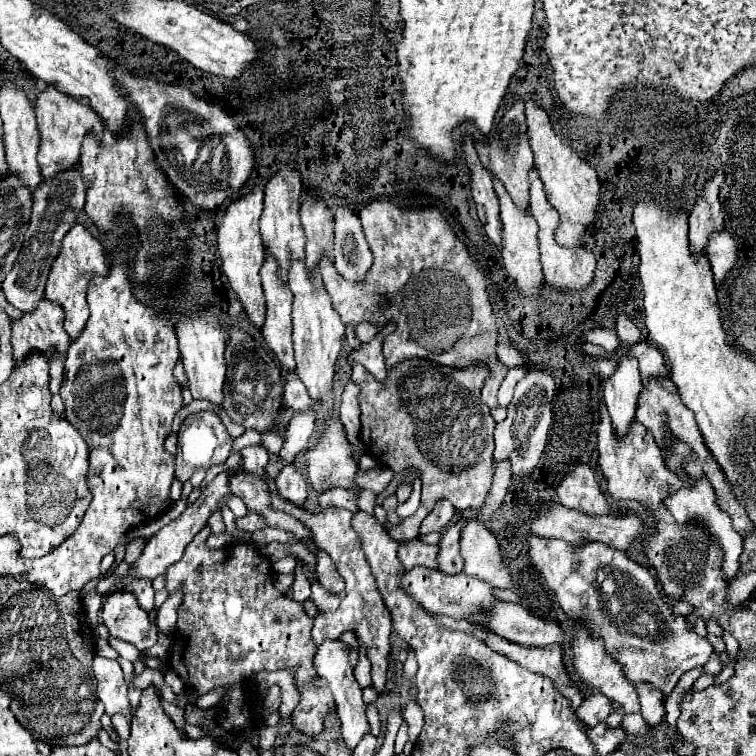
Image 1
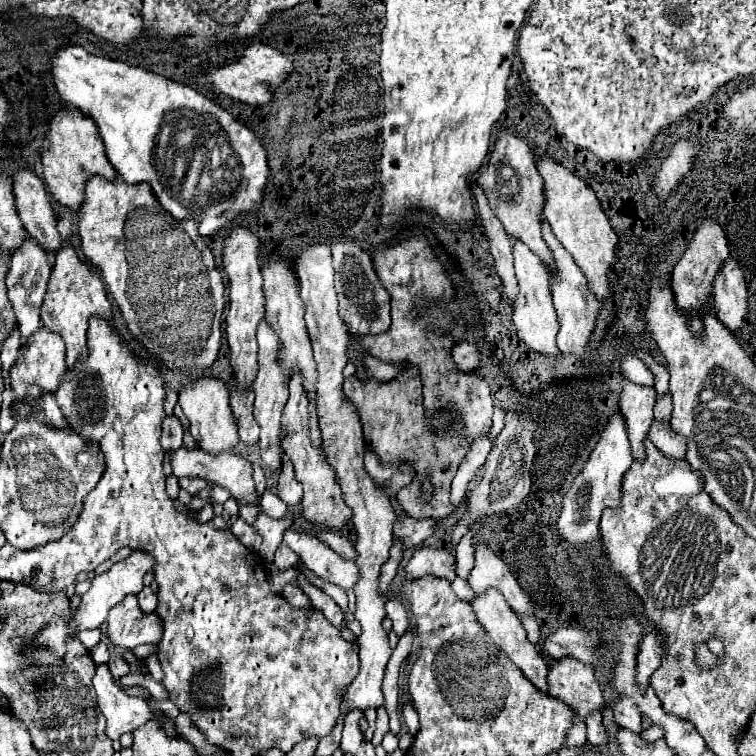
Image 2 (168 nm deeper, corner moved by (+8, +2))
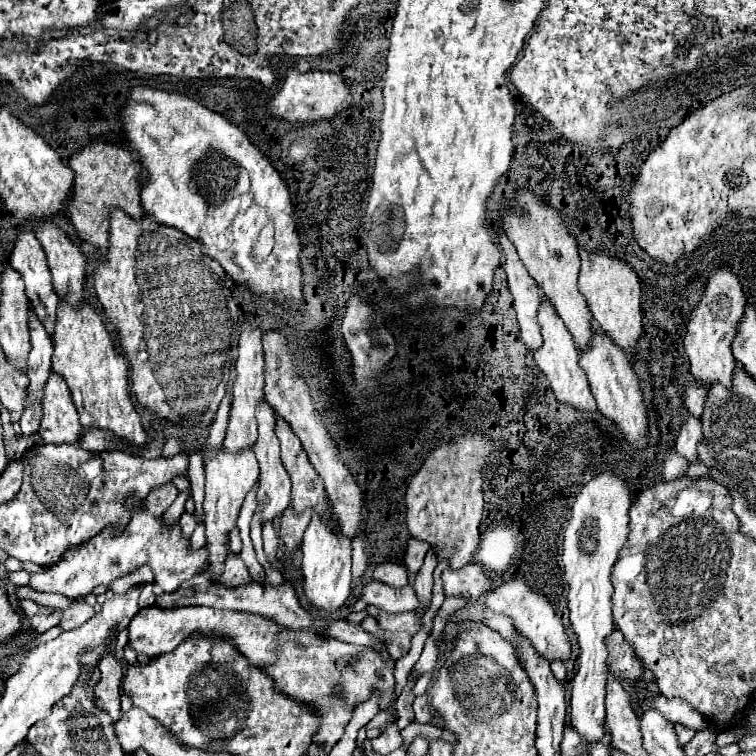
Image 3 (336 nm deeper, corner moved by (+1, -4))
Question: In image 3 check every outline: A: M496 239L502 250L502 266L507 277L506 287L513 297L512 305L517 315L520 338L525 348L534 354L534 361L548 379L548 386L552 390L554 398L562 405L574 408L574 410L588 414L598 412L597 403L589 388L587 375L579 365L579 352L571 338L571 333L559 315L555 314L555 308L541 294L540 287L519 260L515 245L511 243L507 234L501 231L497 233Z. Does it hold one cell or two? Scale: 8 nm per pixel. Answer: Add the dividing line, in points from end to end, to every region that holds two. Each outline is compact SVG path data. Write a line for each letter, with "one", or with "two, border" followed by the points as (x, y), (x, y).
A: two, border (542, 295), (537, 311), (542, 344), (533, 353)

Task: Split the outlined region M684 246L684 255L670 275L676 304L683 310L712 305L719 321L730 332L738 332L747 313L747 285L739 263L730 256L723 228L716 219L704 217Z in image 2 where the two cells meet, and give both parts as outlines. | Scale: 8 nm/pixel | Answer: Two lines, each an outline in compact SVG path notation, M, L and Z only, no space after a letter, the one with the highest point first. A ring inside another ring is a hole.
M704 217L698 222L697 228L684 246L684 255L676 263L674 273L670 275L676 304L683 310L695 309L703 304L711 305L714 277L731 255L723 228L716 219Z
M731 256L714 277L711 305L730 332L738 332L747 313L747 288L739 263Z

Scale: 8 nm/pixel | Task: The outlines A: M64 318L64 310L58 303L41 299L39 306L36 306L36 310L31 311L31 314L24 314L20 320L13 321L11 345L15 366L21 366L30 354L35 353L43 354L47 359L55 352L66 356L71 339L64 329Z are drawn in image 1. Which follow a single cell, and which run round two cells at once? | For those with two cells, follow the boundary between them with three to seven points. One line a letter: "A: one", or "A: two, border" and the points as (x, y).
A: one

